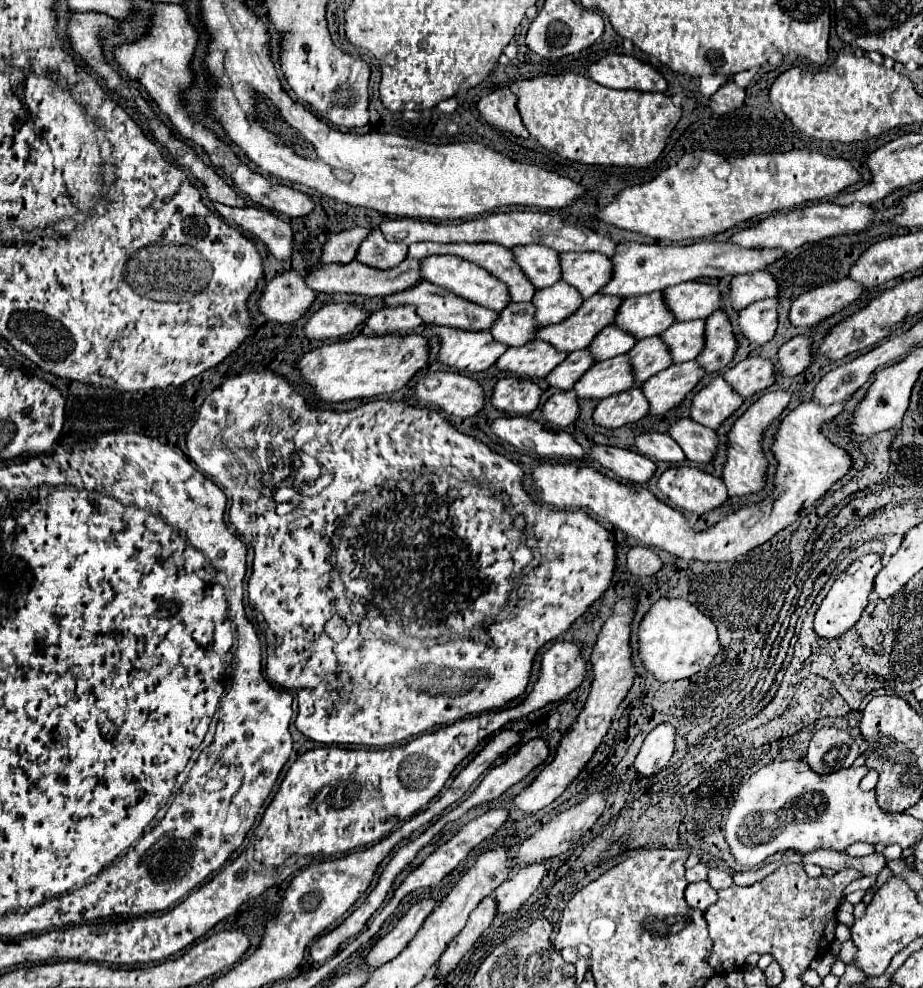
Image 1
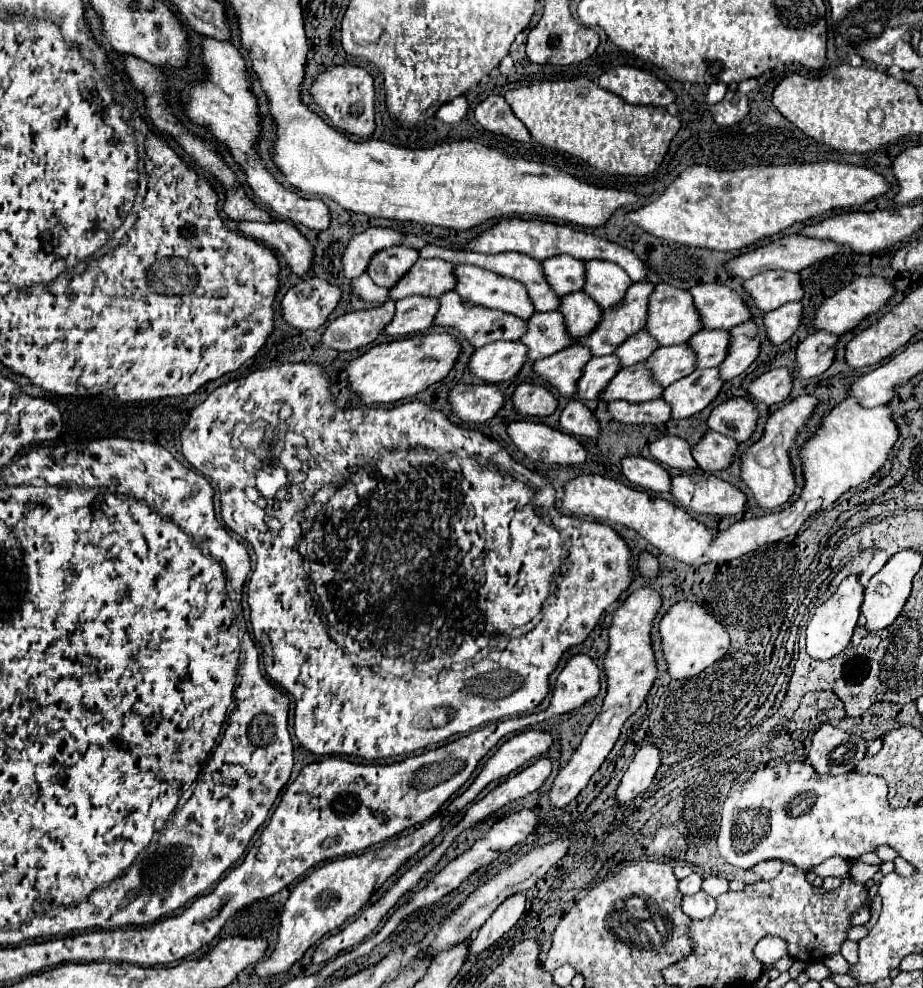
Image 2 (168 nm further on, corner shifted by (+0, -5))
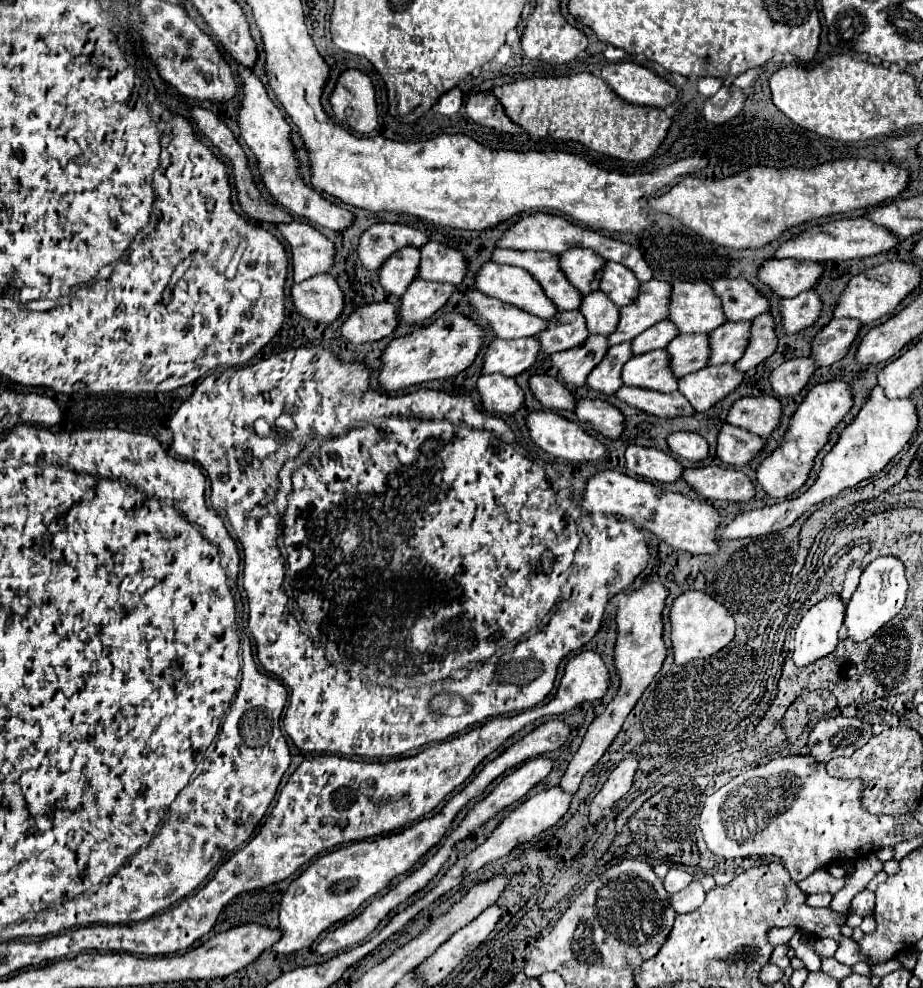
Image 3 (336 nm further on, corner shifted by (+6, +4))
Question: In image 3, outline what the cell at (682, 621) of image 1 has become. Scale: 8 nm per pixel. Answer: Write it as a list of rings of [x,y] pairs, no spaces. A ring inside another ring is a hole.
[[[683,592],[673,600],[671,612],[671,642],[673,642],[673,658],[675,664],[687,664],[697,658],[707,658],[721,648],[725,648],[731,642],[731,636],[735,636],[735,622],[731,614],[725,610],[723,604],[713,600],[711,596],[703,592]]]

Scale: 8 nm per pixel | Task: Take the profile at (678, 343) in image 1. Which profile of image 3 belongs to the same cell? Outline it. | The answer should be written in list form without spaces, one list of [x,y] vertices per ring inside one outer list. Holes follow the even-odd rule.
[[[725,322],[715,328],[711,338],[711,362],[709,364],[733,364],[743,356],[747,346],[751,322]]]

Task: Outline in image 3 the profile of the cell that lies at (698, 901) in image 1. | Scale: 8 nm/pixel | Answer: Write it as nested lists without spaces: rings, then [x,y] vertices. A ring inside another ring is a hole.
[[[693,880],[687,888],[683,888],[681,892],[677,894],[671,894],[669,896],[669,902],[671,902],[671,908],[677,912],[677,914],[687,914],[687,912],[693,912],[697,910],[703,902],[705,902],[705,890],[703,886]]]

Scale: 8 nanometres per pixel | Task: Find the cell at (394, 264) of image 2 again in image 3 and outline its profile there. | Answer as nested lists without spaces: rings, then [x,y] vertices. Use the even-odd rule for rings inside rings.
[[[405,246],[403,250],[397,250],[383,262],[383,266],[377,270],[381,286],[395,296],[401,296],[405,288],[415,280],[419,266],[419,250],[415,246]]]

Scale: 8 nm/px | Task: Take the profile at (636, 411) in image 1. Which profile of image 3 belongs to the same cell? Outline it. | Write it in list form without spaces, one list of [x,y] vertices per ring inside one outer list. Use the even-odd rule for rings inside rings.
[[[621,386],[615,396],[645,412],[645,414],[655,414],[655,416],[663,416],[663,418],[675,418],[675,416],[691,416],[695,410],[691,408],[691,404],[679,394],[679,392],[671,392],[671,394],[663,394],[663,392],[655,392],[655,390],[643,390],[643,388],[629,388],[629,386]]]

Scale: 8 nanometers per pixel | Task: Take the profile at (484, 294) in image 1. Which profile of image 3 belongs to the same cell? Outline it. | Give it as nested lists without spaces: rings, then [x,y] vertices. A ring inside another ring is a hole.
[[[485,262],[479,268],[473,286],[491,298],[499,298],[543,320],[553,318],[557,312],[557,308],[547,300],[545,292],[531,278],[531,274],[517,266],[499,266],[495,262]]]

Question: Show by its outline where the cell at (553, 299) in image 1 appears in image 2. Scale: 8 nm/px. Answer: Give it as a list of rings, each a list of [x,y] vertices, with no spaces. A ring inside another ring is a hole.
[[[583,291],[563,297],[559,311],[565,315],[565,325],[569,327],[569,331],[573,331],[573,335],[577,337],[593,333],[603,317],[603,309]]]

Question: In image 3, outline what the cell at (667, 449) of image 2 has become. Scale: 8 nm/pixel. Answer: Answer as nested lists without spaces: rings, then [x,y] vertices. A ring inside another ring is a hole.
[[[673,432],[667,436],[667,446],[673,456],[685,458],[689,462],[699,462],[707,458],[709,446],[703,436],[693,432]]]

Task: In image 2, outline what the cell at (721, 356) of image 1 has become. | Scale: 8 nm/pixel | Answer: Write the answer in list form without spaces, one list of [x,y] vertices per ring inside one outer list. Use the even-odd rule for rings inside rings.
[[[753,321],[737,325],[731,335],[733,343],[729,345],[729,359],[725,359],[725,363],[721,363],[719,367],[723,381],[729,381],[747,371],[747,367],[757,359],[761,349],[759,329]]]

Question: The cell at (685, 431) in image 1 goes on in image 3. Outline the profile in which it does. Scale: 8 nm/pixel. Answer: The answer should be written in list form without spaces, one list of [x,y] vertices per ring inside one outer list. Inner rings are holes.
[[[723,424],[717,434],[717,458],[735,468],[745,466],[763,448],[765,440],[731,424]]]

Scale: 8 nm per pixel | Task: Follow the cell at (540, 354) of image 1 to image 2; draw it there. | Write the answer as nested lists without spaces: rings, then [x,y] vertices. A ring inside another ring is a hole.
[[[573,345],[549,359],[535,363],[535,373],[543,375],[563,397],[573,397],[577,391],[577,381],[583,375],[583,367],[591,359],[591,351],[585,345]]]

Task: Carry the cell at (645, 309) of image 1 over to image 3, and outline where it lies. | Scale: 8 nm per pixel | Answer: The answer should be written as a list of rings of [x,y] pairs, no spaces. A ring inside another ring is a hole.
[[[701,280],[699,282],[673,282],[671,302],[669,302],[669,320],[677,326],[679,334],[687,334],[687,332],[707,334],[725,322],[719,298],[711,290],[711,286]]]

